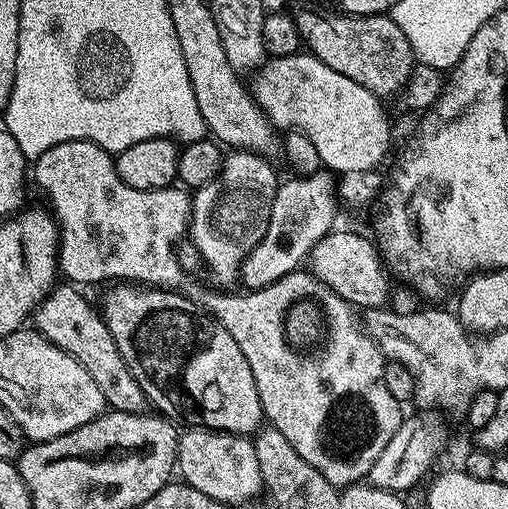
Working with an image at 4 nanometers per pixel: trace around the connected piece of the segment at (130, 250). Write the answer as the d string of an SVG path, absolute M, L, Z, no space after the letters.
M67 141L63 145L55 145L51 149L47 149L47 153L43 153L32 164L31 179L32 182L34 179L45 190L45 195L49 198L50 204L48 203L48 206L51 208L53 218L57 220L59 232L59 246L57 248L59 271L64 278L65 275L69 278L66 280L70 284L82 285L81 283L105 282L108 284L110 281L128 281L134 285L148 285L153 289L179 289L180 294L184 295L186 299L190 299L191 302L197 304L198 308L215 316L223 325L223 329L227 329L227 333L231 333L231 337L235 337L235 341L239 341L239 349L243 349L243 355L247 357L247 363L251 365L251 373L255 373L255 389L259 389L259 401L265 410L268 426L279 429L279 433L283 433L283 437L287 437L287 441L291 441L295 453L299 453L299 457L303 457L303 461L307 461L307 465L311 465L311 469L319 469L319 473L323 473L323 477L327 477L327 481L331 481L331 485L338 489L344 489L353 483L362 482L368 476L371 465L375 465L375 460L379 458L379 453L383 453L383 449L387 449L387 441L391 441L391 437L395 437L395 433L401 428L403 404L395 401L395 397L391 397L391 393L387 389L385 354L381 352L379 345L375 345L375 341L365 331L358 312L347 301L343 301L343 297L339 297L339 293L335 293L335 289L323 285L323 281L315 278L313 272L308 269L292 271L287 277L283 277L266 287L246 290L244 292L246 295L220 295L219 292L211 291L207 287L196 287L193 283L185 283L187 274L176 259L175 245L186 238L189 229L189 214L193 208L190 192L180 185L151 189L150 191L147 189L131 189L131 185L127 185L118 177L114 156L91 141Z

